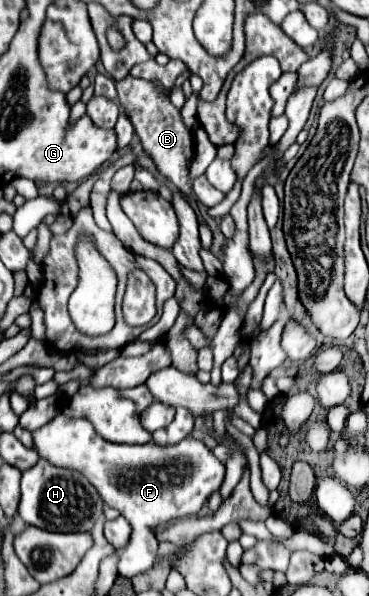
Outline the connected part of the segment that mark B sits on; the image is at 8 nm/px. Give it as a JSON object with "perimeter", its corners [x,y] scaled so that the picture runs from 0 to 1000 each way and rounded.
{"perimeter":[[[344,126],[339,133],[312,136],[312,149],[317,149],[328,186],[360,206],[366,223],[382,233],[388,253],[415,267],[431,294],[442,294],[496,327],[523,331],[523,317],[512,307],[512,277],[528,260],[528,240],[523,240],[518,216],[507,216],[491,200],[491,186],[458,169],[453,156],[442,156],[436,149],[420,149],[409,136]]]}

